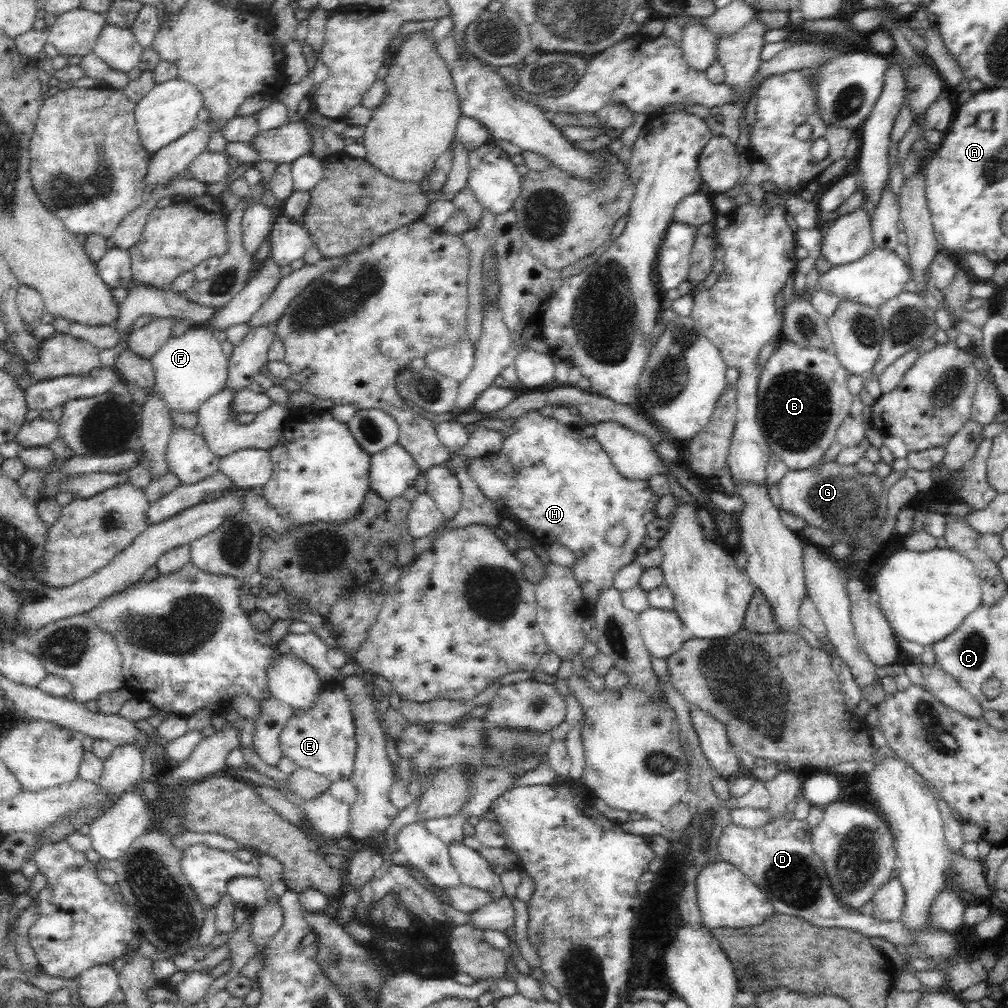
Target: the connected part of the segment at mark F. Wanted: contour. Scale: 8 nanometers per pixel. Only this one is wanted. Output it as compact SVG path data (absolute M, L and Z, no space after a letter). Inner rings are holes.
M192 325L181 336L168 338L150 359L155 388L171 413L197 415L200 406L228 384L228 357L214 333L202 326Z

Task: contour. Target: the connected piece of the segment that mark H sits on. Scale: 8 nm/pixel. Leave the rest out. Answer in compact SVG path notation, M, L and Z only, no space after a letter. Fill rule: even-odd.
M538 410L525 412L521 417L515 418L509 428L509 435L504 439L500 450L485 455L484 457L467 457L465 469L478 483L484 496L492 500L492 502L495 502L496 506L502 510L500 511L500 514L504 515L504 519L510 519L516 523L519 531L526 532L534 538L535 541L540 541L545 546L558 542L574 552L577 562L574 569L572 569L572 572L576 578L576 582L578 582L578 587L582 590L584 601L590 607L596 602L596 598L598 598L598 594L600 594L602 590L613 587L613 578L620 571L620 568L628 566L628 564L631 564L637 559L636 552L638 548L642 546L642 539L646 538L646 524L652 522L652 520L656 518L653 508L660 496L654 496L654 493L650 490L648 480L642 482L641 480L626 480L625 478L622 478L612 466L609 456L606 454L605 450L602 450L602 447L598 444L595 437L588 438L586 435L582 434L581 429L569 427L568 425L560 423L557 419L554 419L554 417L543 416ZM612 528L614 528L614 530L616 530L616 528L622 528L622 530L626 532L622 544L610 544L606 539L607 532L612 530Z

